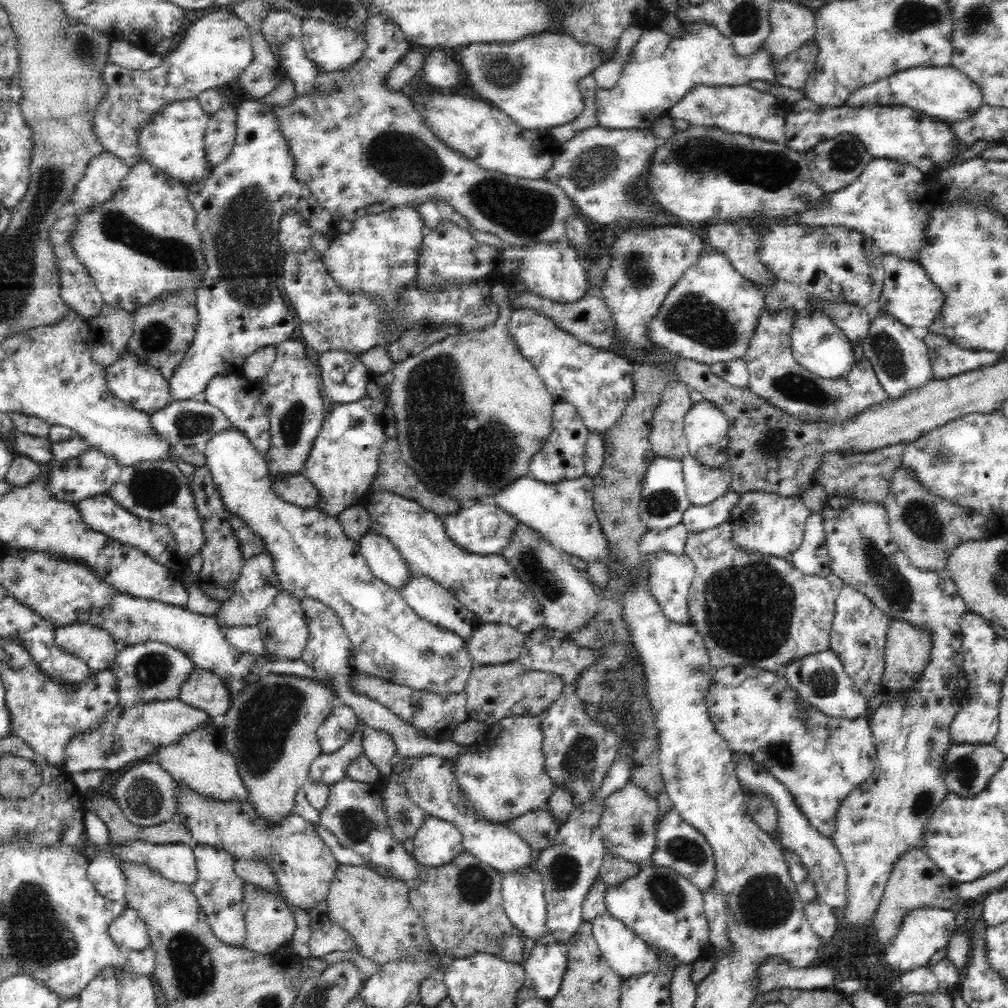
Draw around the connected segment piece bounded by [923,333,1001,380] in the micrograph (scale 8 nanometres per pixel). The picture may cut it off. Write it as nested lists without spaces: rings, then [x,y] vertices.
[[[934,333],[923,338],[931,358],[936,380],[944,380],[964,374],[984,366],[992,366],[999,361],[1001,354],[988,350],[964,350],[956,343]]]

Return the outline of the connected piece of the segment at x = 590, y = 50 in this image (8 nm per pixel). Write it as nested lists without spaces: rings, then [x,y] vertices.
[[[548,31],[525,35],[515,42],[470,44],[464,47],[458,56],[470,88],[484,102],[505,112],[518,126],[532,131],[548,130],[575,121],[585,109],[585,100],[579,90],[580,80],[591,75],[597,66],[605,63],[606,58],[601,56],[594,46],[581,46],[570,36]]]

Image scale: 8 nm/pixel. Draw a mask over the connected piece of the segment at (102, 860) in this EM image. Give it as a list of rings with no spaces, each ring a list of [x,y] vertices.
[[[98,853],[88,863],[87,875],[96,892],[108,901],[118,902],[125,898],[126,881],[120,863],[112,853]]]

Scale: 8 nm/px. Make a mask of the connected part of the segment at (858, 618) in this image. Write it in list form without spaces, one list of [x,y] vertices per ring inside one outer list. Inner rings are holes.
[[[844,585],[835,602],[835,615],[831,627],[831,645],[834,655],[840,659],[846,674],[854,686],[866,696],[876,696],[884,690],[881,678],[885,666],[884,652],[887,631],[892,618],[858,590]]]

